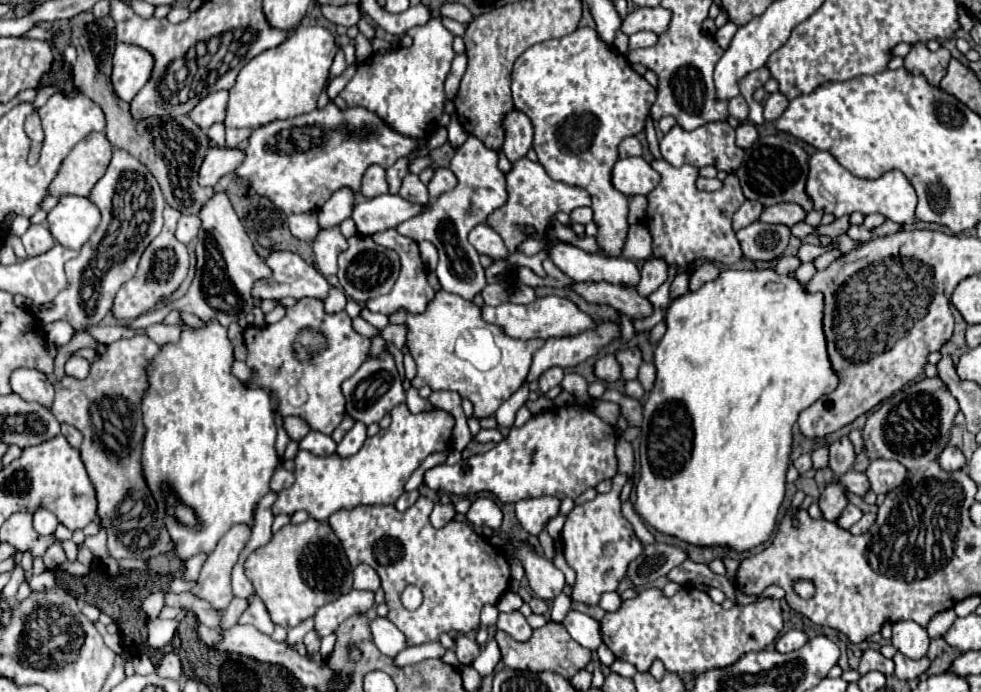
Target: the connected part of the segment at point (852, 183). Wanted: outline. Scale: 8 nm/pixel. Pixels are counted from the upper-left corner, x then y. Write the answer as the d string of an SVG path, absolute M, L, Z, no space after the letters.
M815 152L809 158L809 176L805 184L805 192L813 200L813 210L821 210L841 218L851 212L861 214L883 214L889 220L905 226L915 222L915 206L917 194L903 172L891 170L877 180L863 180L847 172L829 152Z

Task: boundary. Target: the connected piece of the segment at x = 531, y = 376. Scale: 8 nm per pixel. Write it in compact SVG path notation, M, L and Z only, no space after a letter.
M601 322L597 330L583 332L575 338L549 338L545 346L541 346L535 356L531 370L527 374L527 382L539 380L541 374L553 366L575 368L591 356L597 356L601 348L619 338L619 326L613 322Z

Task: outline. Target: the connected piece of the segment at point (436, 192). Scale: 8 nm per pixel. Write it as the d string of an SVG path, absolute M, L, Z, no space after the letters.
M437 168L433 174L433 180L429 182L429 196L431 200L437 200L441 194L453 190L457 186L457 178L449 168Z

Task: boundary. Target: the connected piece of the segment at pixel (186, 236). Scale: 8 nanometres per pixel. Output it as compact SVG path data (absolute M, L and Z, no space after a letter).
M181 216L179 224L177 224L177 230L175 230L175 238L183 244L189 244L197 236L199 228L201 228L199 216Z

